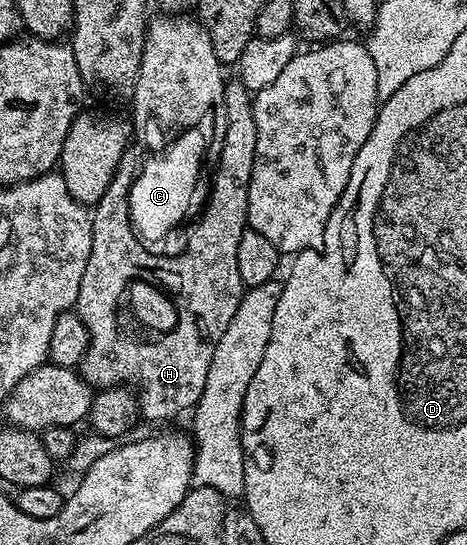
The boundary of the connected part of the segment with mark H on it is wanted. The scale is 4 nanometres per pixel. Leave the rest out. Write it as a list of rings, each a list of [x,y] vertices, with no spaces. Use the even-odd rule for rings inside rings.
[[[238,79],[232,80],[223,90],[222,108],[227,109],[227,126],[223,129],[223,146],[219,149],[219,166],[215,169],[215,178],[211,181],[211,194],[207,197],[207,210],[203,213],[203,218],[195,225],[195,230],[191,233],[191,238],[187,241],[187,250],[179,253],[176,257],[158,257],[155,253],[150,253],[148,246],[140,241],[139,234],[131,226],[131,212],[129,211],[129,195],[131,185],[135,181],[137,172],[136,166],[131,166],[130,152],[121,155],[120,162],[117,163],[116,170],[112,173],[112,181],[101,195],[98,202],[93,206],[93,216],[91,219],[91,234],[93,235],[93,247],[89,255],[89,263],[85,263],[85,275],[81,275],[81,291],[75,300],[75,309],[80,319],[87,328],[87,354],[83,356],[81,362],[81,376],[88,385],[92,387],[106,387],[108,385],[127,385],[139,381],[137,392],[139,394],[139,412],[144,418],[151,421],[167,421],[170,417],[175,417],[178,413],[194,410],[195,404],[201,399],[201,391],[205,391],[205,375],[209,375],[209,362],[213,360],[213,351],[217,347],[217,339],[229,327],[229,319],[237,315],[237,307],[241,303],[245,292],[245,286],[241,275],[237,275],[237,243],[241,243],[241,235],[247,230],[247,208],[249,207],[249,179],[253,175],[253,159],[257,151],[257,127],[253,123],[253,107],[251,102],[253,94],[249,92]]]

